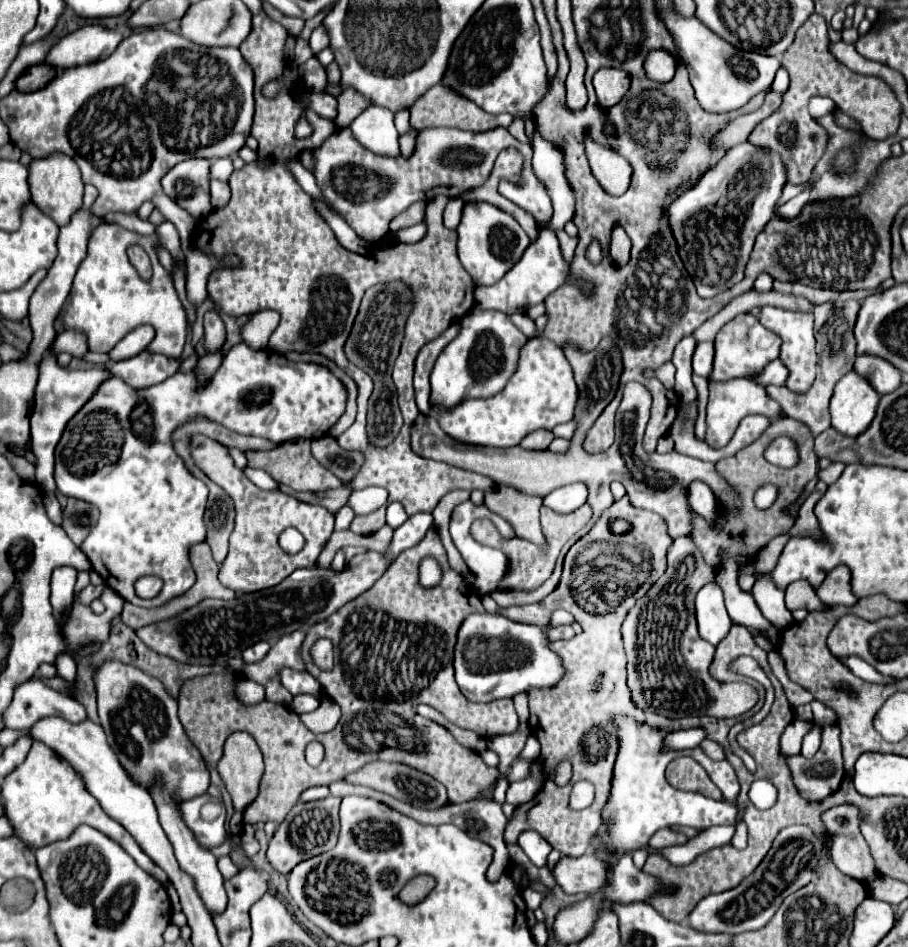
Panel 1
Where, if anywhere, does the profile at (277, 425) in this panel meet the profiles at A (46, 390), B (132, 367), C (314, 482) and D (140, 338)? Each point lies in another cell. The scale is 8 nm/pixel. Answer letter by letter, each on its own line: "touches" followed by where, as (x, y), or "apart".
A: touches (64, 429)
B: touches (144, 387)
C: touches (293, 440)
D: apart

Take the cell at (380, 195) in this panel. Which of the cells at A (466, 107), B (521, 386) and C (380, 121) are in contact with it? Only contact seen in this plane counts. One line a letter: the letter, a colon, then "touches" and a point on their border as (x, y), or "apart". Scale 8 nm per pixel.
A: touches (464, 130)
B: apart
C: touches (366, 147)

